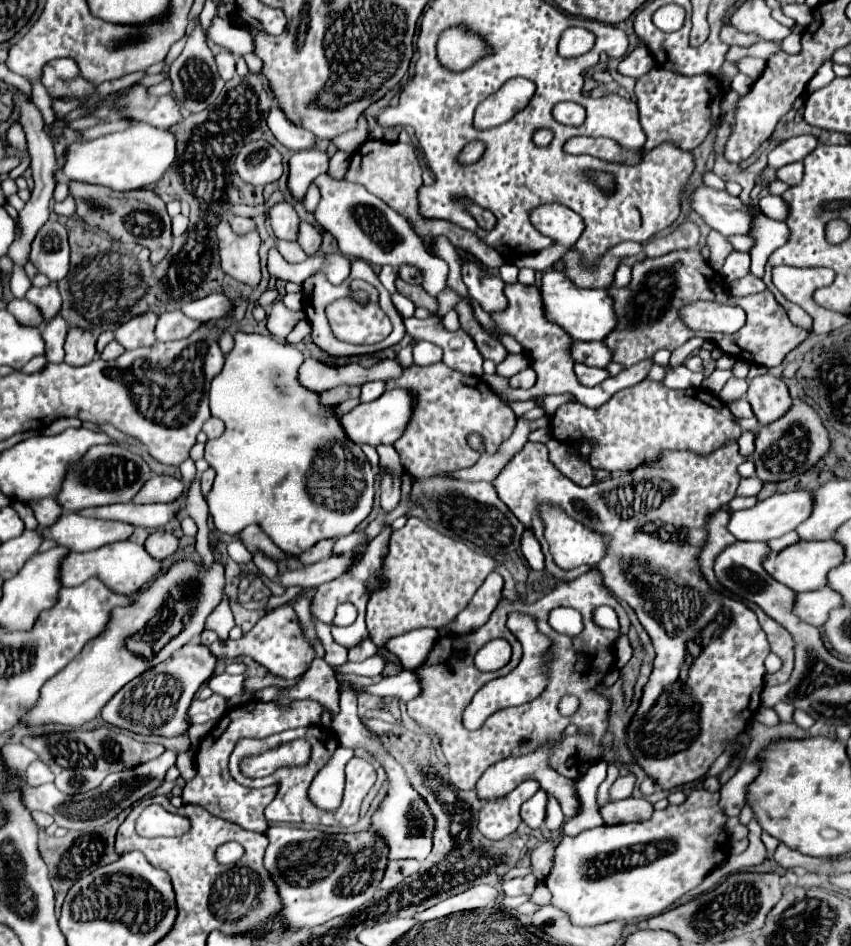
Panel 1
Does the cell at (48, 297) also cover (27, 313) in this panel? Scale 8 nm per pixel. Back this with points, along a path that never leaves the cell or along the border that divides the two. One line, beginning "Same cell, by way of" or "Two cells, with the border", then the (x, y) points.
Two cells, with the border (26, 298), (28, 301), (30, 301), (30, 303), (33, 303), (39, 309), (39, 314), (42, 316), (43, 319), (43, 325)

